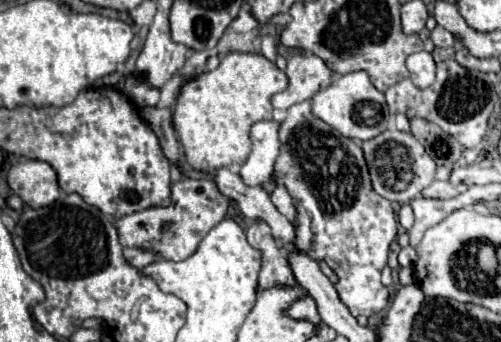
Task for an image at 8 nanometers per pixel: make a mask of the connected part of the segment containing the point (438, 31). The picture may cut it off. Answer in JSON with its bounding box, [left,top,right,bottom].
[432,26,460,48]

